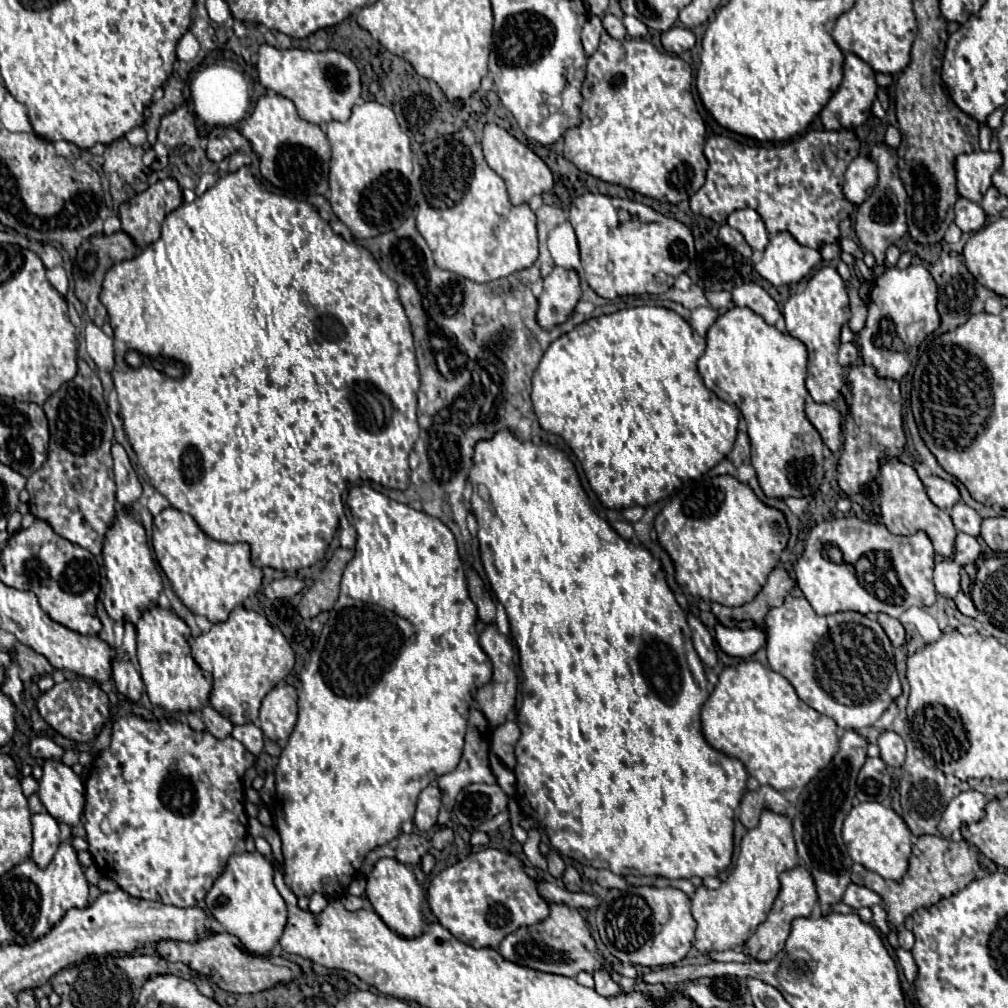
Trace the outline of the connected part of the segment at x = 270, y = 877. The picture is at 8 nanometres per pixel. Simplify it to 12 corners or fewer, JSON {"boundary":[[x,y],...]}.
{"boundary":[[260,852],[232,854],[206,910],[250,954],[268,954],[286,902]]}

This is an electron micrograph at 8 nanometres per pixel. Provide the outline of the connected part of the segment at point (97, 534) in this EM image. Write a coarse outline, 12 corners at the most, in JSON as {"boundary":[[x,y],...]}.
{"boundary":[[96,372],[44,404],[32,514],[100,554],[114,520],[112,422]]}

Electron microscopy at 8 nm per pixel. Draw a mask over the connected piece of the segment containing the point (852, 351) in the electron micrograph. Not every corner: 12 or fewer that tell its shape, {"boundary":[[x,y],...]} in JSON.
{"boundary":[[852,342],[842,344],[838,362],[850,366],[858,360],[858,348]]}

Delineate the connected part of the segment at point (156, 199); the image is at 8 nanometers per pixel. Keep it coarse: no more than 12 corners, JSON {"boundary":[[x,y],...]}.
{"boundary":[[174,178],[120,204],[122,230],[138,248],[160,238],[182,204]]}

